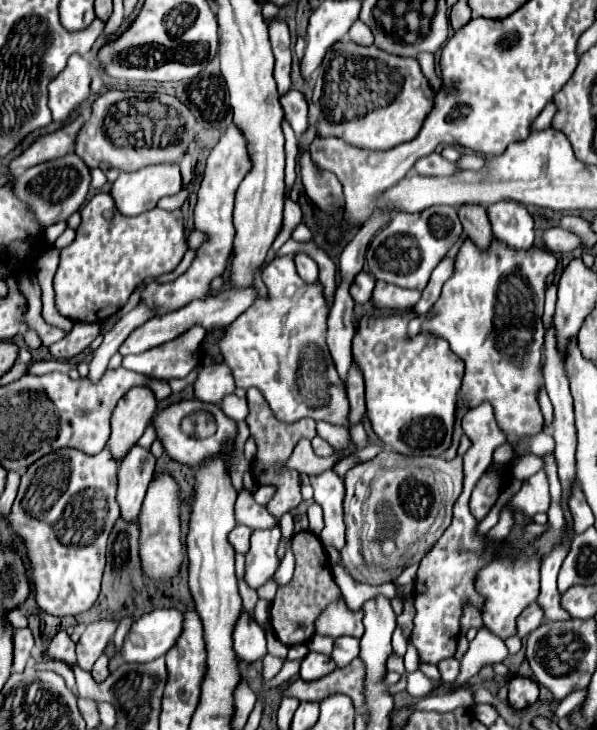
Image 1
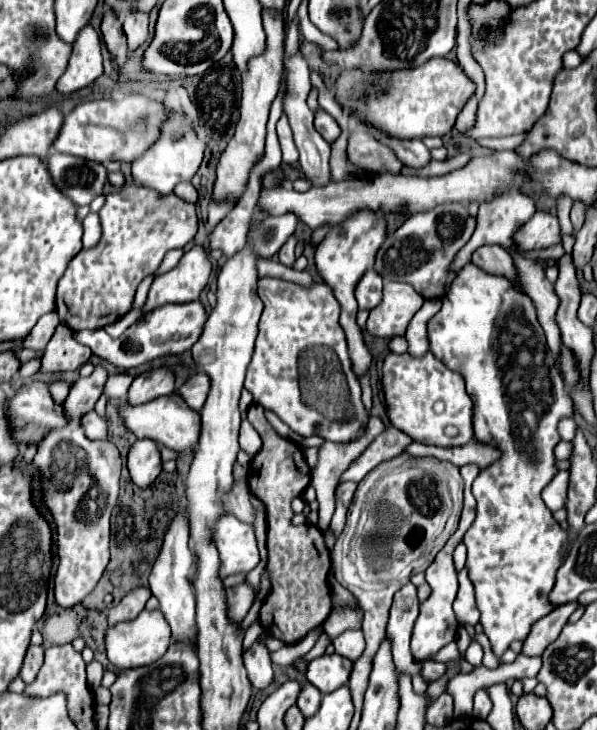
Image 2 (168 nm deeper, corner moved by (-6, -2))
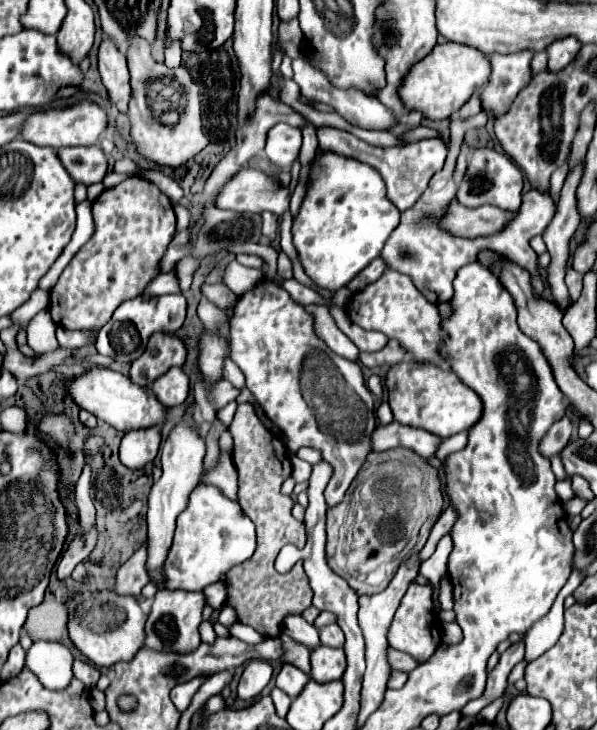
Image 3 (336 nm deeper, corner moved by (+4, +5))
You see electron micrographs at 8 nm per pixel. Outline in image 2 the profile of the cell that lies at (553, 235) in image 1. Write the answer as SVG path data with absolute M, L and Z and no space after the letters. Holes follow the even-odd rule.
M536 211L524 225L514 233L514 243L520 249L544 249L562 239L558 219L550 213Z

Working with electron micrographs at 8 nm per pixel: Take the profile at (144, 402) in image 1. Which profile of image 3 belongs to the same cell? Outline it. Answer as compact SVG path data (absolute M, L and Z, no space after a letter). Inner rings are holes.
M152 334L146 352L130 366L130 380L146 386L166 374L172 366L182 366L184 358L186 348L176 334Z

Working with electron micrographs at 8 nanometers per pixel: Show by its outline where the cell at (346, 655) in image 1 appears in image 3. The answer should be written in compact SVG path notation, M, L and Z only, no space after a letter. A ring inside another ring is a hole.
M328 624L320 630L320 640L322 640L324 646L342 648L344 646L344 632L340 630L338 624Z

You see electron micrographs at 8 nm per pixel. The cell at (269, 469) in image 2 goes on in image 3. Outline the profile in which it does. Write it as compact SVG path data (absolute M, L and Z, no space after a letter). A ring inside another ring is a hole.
M250 403L238 404L228 432L234 438L232 460L238 470L238 502L244 514L256 524L258 548L252 558L234 566L226 574L226 604L236 608L242 624L252 626L266 638L276 638L282 634L282 624L288 616L302 614L308 606L312 606L312 588L302 562L296 562L288 574L280 574L274 568L274 560L284 544L296 544L298 548L306 544L304 522L298 522L290 512L294 506L292 498L280 494L282 482L292 474L292 462L288 458L288 448L262 424Z

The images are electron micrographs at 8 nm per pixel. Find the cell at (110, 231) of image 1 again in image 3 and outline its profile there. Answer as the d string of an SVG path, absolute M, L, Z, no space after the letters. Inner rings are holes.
M126 178L118 186L104 190L94 200L92 214L96 222L94 236L78 250L78 254L60 274L56 286L50 290L48 312L52 314L52 320L66 330L100 330L120 302L140 296L146 284L156 276L158 260L164 256L166 246L176 234L176 214L170 198L162 194L156 184L144 178Z

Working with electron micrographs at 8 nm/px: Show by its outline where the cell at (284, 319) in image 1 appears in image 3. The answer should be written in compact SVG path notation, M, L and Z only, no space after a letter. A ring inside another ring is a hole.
M262 280L260 284L254 286L250 296L248 294L242 296L236 302L230 320L232 320L230 358L246 376L246 388L256 396L266 416L288 436L287 448L290 456L293 456L301 446L312 446L326 452L322 456L334 466L334 474L324 490L324 498L328 506L340 504L350 482L354 480L356 472L366 460L366 454L370 450L370 434L378 424L374 410L376 408L374 396L364 384L360 366L332 352L328 344L316 334L314 316L308 314L304 306L294 302L292 296L274 280Z

